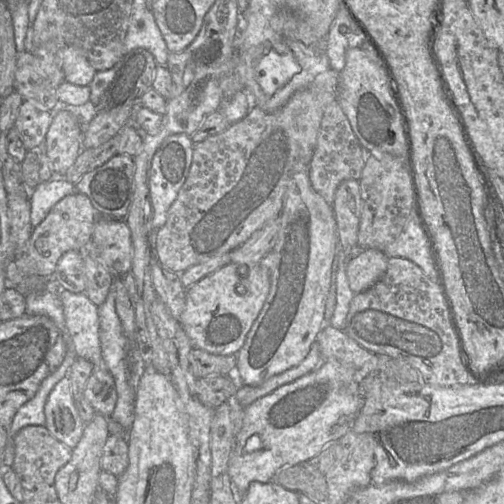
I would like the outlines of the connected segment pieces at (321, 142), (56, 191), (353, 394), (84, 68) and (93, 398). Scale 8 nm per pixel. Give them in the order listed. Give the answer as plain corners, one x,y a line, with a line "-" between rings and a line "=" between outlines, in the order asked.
337,100
330,103
324,112
316,147
309,164
309,179
314,190
327,203
332,204
337,187
345,180
359,180
368,153
355,136
349,120
=
54,177
39,183
30,190
28,197
31,207
31,225
33,227
39,225
58,201
75,192
77,192
75,184
64,177
=
323,359
313,371
280,386
246,407
243,426
236,435
229,460
229,476
240,496
246,493
251,482
271,482
279,469
308,461
348,433
363,405
358,378
349,366
336,360
=
73,46
65,47
58,52
58,59
66,82
79,86
90,85
96,70
81,49
=
104,367
93,371
85,385
84,397
97,414
110,418
116,405
117,391
112,375

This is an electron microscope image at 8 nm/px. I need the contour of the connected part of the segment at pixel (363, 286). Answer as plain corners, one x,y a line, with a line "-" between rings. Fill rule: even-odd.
365,249
348,260
346,275
354,294
371,288
385,274
389,257
377,249

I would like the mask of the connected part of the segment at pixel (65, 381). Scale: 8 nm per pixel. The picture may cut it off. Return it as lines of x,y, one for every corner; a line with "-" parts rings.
68,377
62,378
50,392
44,414
47,430
72,450
80,441
86,424
76,409

